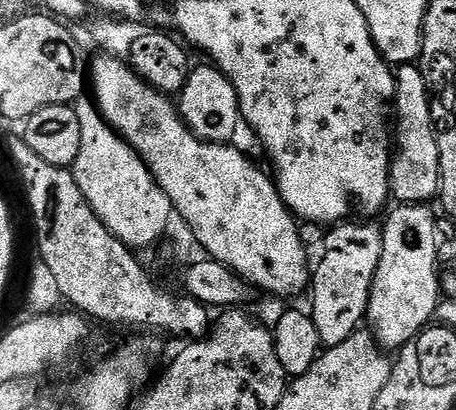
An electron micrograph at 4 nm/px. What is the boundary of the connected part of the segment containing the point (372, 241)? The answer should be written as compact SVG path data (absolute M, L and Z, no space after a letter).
M341 222L330 232L333 233L325 240L325 253L318 264L316 261L311 276L311 315L325 348L334 348L339 346L339 342L347 342L347 338L351 338L351 334L362 327L369 311L369 295L379 258L383 254L381 228L373 225L373 222Z

